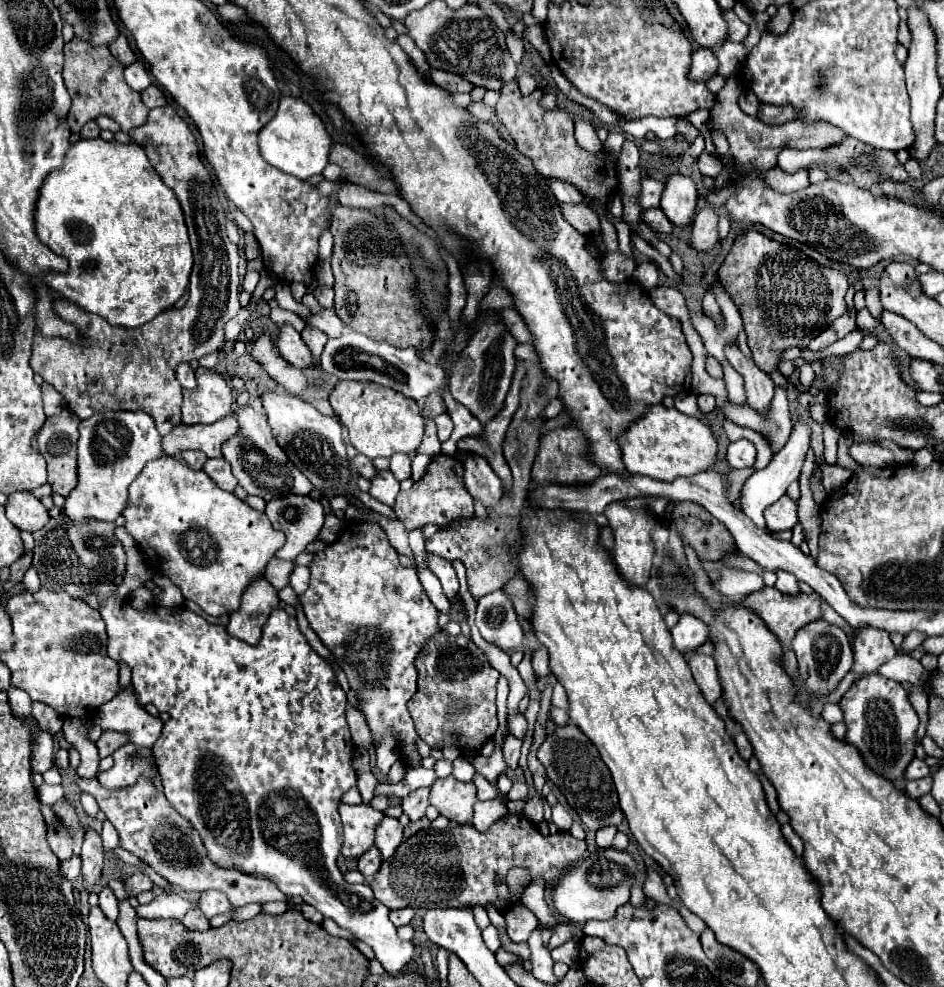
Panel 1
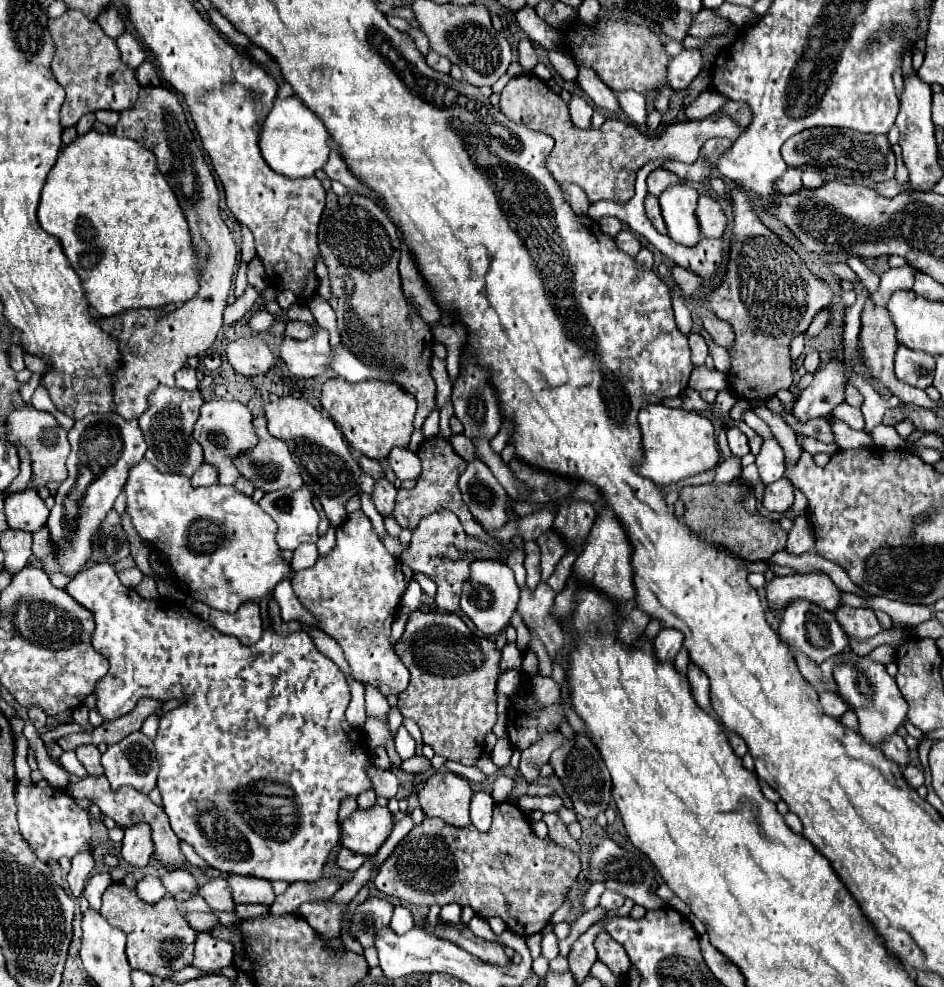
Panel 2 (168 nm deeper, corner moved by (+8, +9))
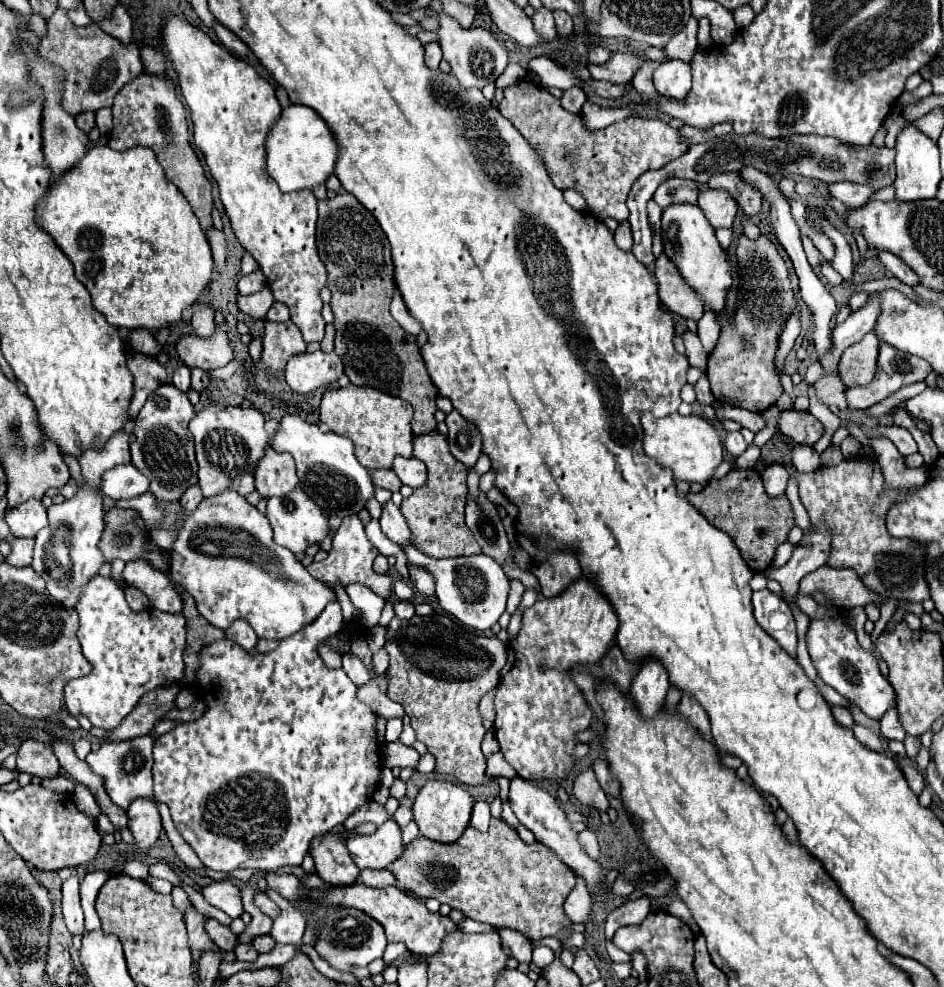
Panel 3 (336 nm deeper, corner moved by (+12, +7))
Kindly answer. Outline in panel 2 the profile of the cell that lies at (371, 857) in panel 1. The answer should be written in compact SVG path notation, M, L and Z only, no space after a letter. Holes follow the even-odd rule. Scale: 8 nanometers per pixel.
M340 849L340 853L338 853L338 857L336 857L336 865L338 867L342 867L342 869L346 869L346 871L356 871L362 863L366 861L366 857L362 857L362 855L356 855L356 853L350 853L348 849Z

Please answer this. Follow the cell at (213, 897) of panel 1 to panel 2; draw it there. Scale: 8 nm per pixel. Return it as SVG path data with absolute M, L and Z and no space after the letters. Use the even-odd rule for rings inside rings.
M222 877L210 879L206 885L200 887L198 893L204 897L204 901L206 901L212 909L228 911L228 913L234 911L232 893L230 893L230 887L228 887L228 881L226 881L226 879L222 879Z

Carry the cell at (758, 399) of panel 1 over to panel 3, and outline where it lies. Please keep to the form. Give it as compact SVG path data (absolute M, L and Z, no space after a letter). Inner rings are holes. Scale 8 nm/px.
M660 255L656 259L654 277L658 283L660 299L668 311L678 313L684 319L694 319L694 321L702 317L704 303L700 295L686 283L686 279L680 275L676 265L666 255Z

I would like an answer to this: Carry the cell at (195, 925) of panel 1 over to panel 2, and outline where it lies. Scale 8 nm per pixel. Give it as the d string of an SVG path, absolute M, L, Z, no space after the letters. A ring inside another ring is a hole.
M188 913L186 919L192 925L192 929L196 929L196 931L212 931L220 925L220 921L214 913Z

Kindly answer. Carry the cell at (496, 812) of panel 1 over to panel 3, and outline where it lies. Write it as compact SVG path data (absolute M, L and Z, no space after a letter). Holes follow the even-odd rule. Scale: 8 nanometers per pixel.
M476 801L472 809L472 819L470 825L478 831L488 831L488 821L490 821L490 807L486 801Z

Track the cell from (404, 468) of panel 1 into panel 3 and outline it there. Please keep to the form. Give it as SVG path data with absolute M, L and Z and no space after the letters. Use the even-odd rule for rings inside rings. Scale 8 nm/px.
M396 457L394 459L394 465L392 465L392 469L394 469L394 473L398 475L398 479L404 483L404 485L408 485L408 487L420 487L424 481L426 481L426 467L424 467L424 463L422 461L418 461L418 459L414 459L414 457L410 457L410 459L406 459L406 457Z

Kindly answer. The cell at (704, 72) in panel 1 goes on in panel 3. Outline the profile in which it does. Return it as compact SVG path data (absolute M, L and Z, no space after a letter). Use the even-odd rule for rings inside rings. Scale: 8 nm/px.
M680 59L662 61L654 71L654 87L664 97L674 97L674 99L686 97L692 87L690 63Z

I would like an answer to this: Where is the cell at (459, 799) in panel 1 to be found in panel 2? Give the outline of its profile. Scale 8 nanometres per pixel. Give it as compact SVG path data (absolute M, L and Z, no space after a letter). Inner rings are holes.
M436 771L424 783L418 793L420 809L426 817L438 817L452 827L468 827L470 825L470 799L472 799L470 781L450 773Z

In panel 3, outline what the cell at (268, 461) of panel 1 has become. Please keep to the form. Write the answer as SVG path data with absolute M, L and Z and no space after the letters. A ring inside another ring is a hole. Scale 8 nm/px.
M270 445L266 447L266 455L258 461L254 469L254 485L256 491L268 497L282 497L298 485L298 475L294 467L294 459L290 453L278 453Z

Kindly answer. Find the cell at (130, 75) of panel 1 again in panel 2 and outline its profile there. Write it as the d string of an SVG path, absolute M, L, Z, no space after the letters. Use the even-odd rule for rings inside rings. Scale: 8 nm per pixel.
M124 31L122 37L116 39L116 43L118 43L118 49L120 49L120 53L122 53L122 61L128 63L132 69L136 69L136 67L146 59L144 47L134 39L132 33Z

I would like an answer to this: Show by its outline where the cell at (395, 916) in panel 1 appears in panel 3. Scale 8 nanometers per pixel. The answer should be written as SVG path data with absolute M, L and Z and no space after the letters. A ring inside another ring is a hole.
M340 909L326 919L314 947L320 953L320 957L326 959L332 967L340 971L350 971L352 965L366 967L370 961L380 959L384 955L386 943L388 941L386 941L384 927L378 925L376 919L372 919L370 915L358 909Z

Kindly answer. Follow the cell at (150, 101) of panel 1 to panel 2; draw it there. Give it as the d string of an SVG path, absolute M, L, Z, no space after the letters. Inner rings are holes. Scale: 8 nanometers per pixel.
M144 61L138 69L136 69L136 75L138 75L138 81L140 85L160 85L160 77L158 77L158 71L156 67L152 65L152 61Z

